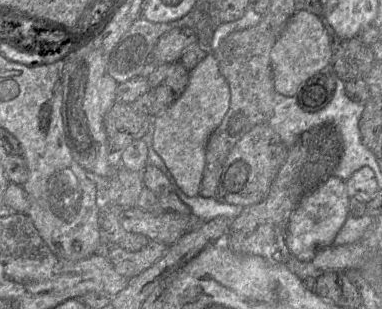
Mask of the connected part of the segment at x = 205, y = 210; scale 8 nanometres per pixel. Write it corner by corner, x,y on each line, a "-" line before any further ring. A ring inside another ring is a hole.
174,188
174,192
176,192
180,199
191,209
191,214
194,218
203,222
221,216
234,219
244,208
238,205
221,203
215,200
214,197
207,198
199,194
197,196
189,197
177,188

